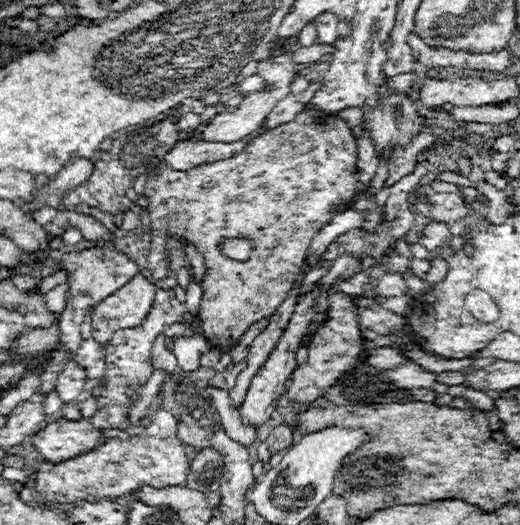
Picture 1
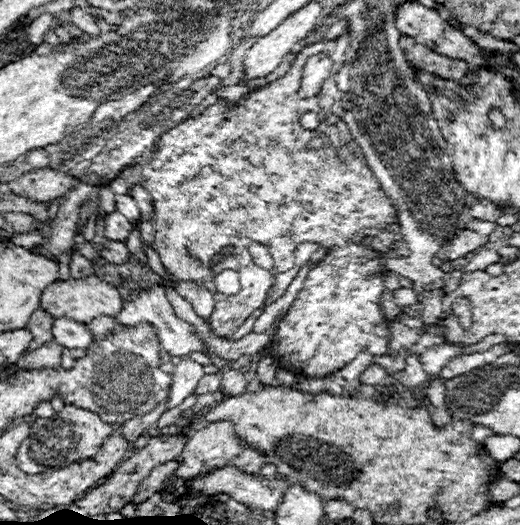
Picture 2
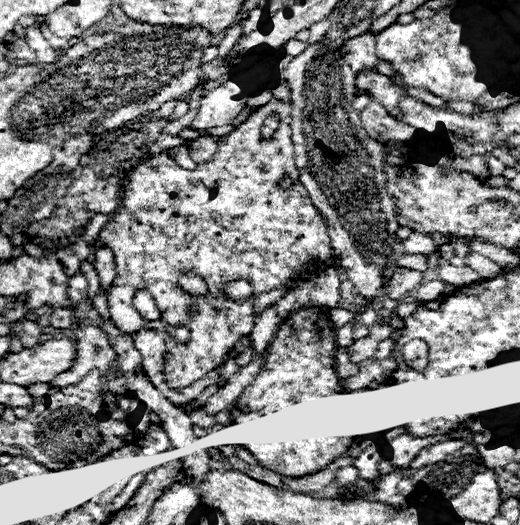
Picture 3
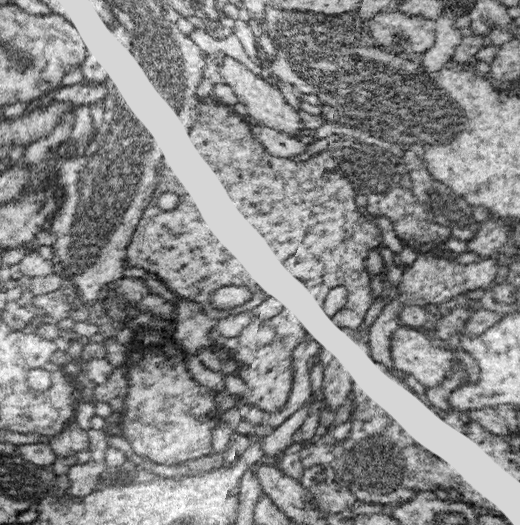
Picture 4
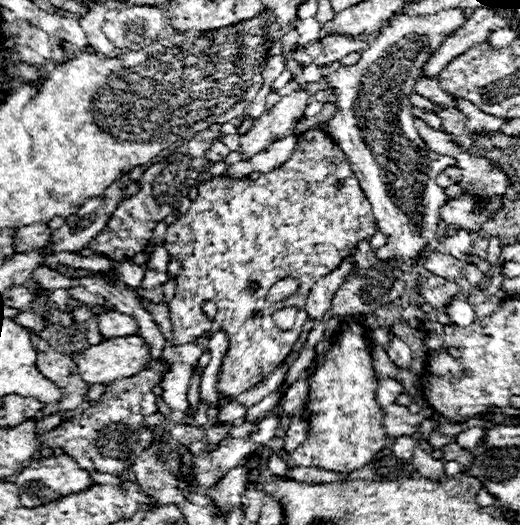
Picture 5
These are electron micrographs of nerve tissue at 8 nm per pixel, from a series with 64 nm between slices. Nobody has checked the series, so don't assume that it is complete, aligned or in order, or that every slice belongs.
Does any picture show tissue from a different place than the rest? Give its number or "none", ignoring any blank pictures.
none

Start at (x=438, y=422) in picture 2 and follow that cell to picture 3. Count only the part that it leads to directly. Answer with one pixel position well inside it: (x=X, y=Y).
(x=387, y=489)

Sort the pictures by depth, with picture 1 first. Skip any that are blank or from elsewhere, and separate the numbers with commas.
1, 5, 4, 3, 2

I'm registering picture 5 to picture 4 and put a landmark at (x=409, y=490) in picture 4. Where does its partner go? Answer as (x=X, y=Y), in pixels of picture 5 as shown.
(x=80, y=458)

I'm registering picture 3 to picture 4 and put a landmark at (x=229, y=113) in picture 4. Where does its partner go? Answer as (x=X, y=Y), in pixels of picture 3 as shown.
(x=254, y=123)

